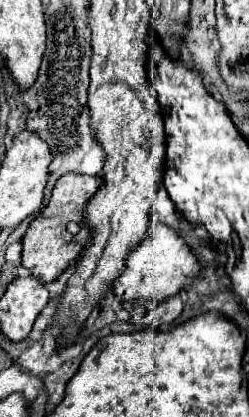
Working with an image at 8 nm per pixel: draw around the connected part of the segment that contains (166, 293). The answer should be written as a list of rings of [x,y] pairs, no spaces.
[[[157,223],[155,233],[143,239],[127,257],[127,269],[115,281],[113,293],[121,301],[135,301],[135,299],[149,299],[149,301],[165,301],[167,297],[177,295],[181,289],[189,285],[193,275],[197,273],[199,263],[191,255],[189,247],[185,245],[183,237],[177,235],[167,225]]]

